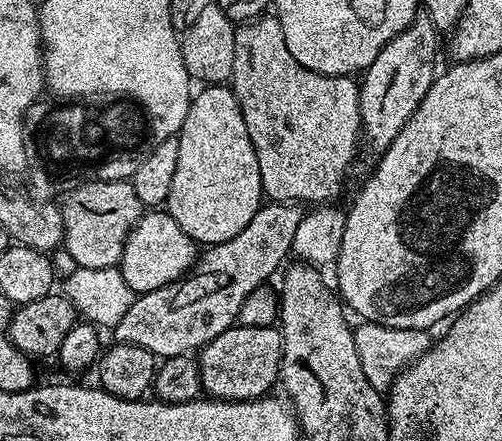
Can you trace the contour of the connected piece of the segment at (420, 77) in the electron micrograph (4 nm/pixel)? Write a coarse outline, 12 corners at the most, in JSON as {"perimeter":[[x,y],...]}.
{"perimeter":[[418,16],[360,79],[363,150],[384,154],[431,88],[437,26]]}

